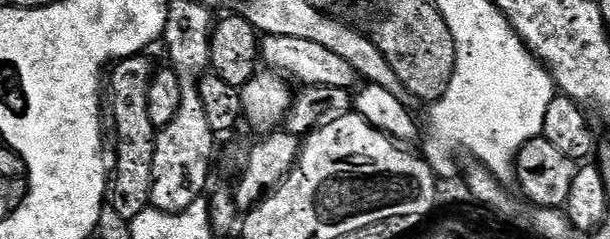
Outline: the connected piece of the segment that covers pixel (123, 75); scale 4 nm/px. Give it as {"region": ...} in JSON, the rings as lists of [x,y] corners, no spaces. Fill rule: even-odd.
{"region":[[[142,54],[140,56],[128,56],[125,60],[118,60],[112,65],[111,71],[113,71],[113,73],[111,73],[110,76],[108,73],[107,76],[107,104],[108,107],[113,108],[114,110],[116,129],[119,132],[118,164],[115,169],[115,175],[111,180],[111,208],[113,204],[114,210],[117,211],[118,218],[125,220],[124,222],[133,221],[139,213],[150,207],[149,195],[151,194],[151,182],[153,181],[153,142],[155,139],[155,129],[151,122],[151,118],[147,118],[147,94],[149,93],[149,87],[151,86],[151,82],[155,75],[155,67],[153,68],[152,62],[149,61],[147,57],[148,55]]]}

